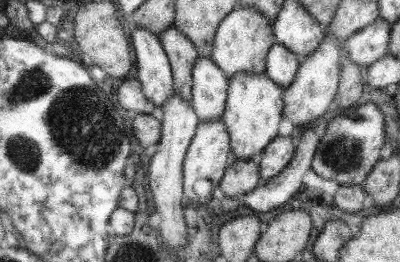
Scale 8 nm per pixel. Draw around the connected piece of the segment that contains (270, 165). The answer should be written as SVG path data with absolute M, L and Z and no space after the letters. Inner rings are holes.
M279 136L265 147L258 156L261 166L261 185L274 179L274 176L281 175L284 169L293 159L296 147L292 146L290 137Z

